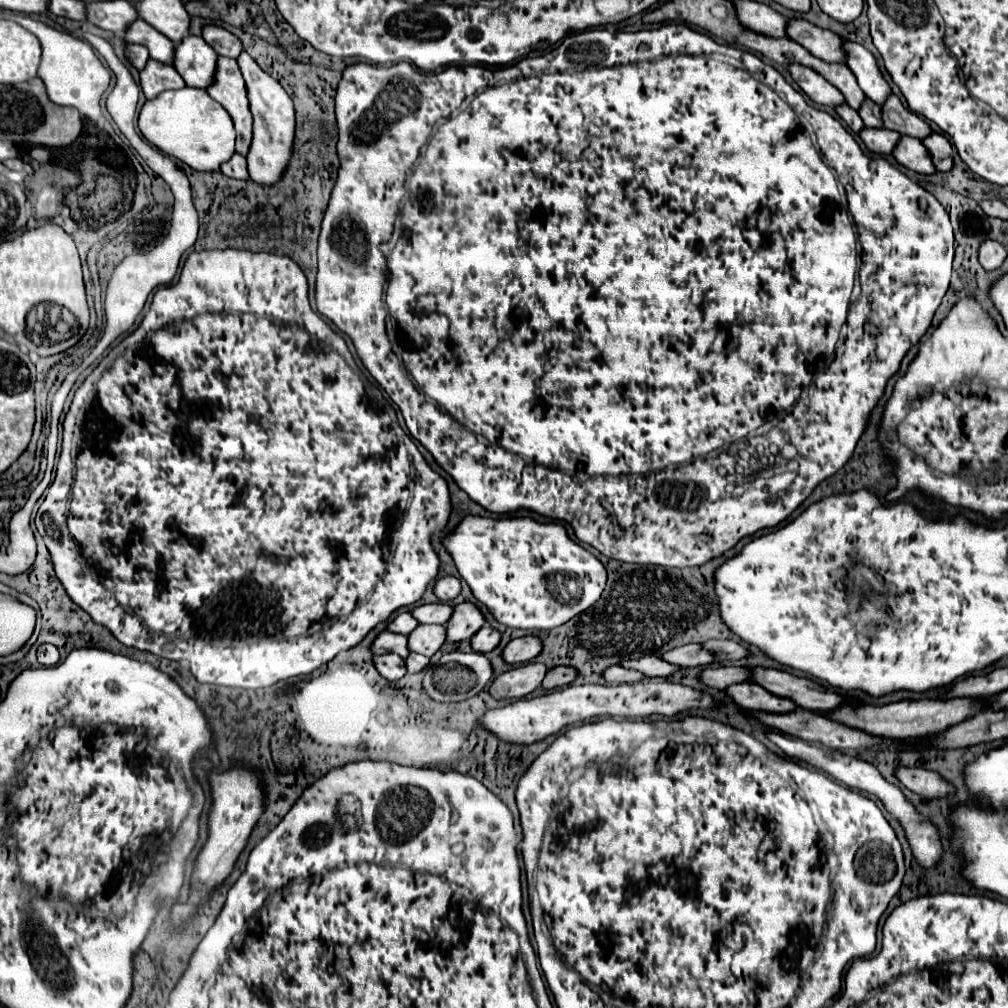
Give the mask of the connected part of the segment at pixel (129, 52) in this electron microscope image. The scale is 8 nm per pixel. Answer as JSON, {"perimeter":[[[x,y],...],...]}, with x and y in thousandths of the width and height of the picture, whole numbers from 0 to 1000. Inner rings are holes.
{"perimeter":[[[126,44],[124,48],[124,56],[126,60],[130,62],[130,65],[134,65],[136,69],[140,69],[148,58],[148,52],[144,46],[138,46],[138,44]]]}

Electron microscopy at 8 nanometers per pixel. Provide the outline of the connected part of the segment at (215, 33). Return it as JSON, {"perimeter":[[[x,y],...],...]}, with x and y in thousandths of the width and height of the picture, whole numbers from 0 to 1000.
{"perimeter":[[[201,26],[199,30],[199,36],[201,40],[205,40],[205,44],[217,54],[217,56],[227,56],[227,58],[233,58],[239,54],[241,46],[239,46],[239,40],[235,36],[231,36],[229,32],[225,32],[223,28],[219,26]]]}

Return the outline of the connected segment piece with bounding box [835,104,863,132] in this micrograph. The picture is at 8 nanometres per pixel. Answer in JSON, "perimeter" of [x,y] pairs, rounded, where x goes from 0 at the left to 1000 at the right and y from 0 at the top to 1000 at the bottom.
{"perimeter":[[[842,103],[828,105],[828,111],[834,115],[834,119],[836,119],[846,131],[852,131],[852,127],[856,127],[856,119],[852,117],[852,113],[850,113]]]}

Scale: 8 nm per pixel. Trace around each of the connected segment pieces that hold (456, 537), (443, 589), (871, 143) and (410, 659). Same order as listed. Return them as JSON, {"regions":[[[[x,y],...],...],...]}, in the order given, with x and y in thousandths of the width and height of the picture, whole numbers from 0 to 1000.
{"regions":[[[[465,510],[451,522],[449,528],[439,532],[438,538],[447,550],[457,573],[465,579],[469,591],[483,601],[483,605],[495,619],[505,623],[553,623],[588,601],[602,577],[600,562],[584,546],[568,538],[557,518],[535,518],[527,512],[485,514]]],[[[441,571],[441,573],[436,573],[430,581],[430,587],[432,591],[438,595],[438,597],[443,597],[443,595],[449,595],[455,587],[457,587],[457,577],[449,571]]],[[[856,127],[852,131],[854,139],[858,141],[858,145],[868,151],[868,153],[884,153],[884,149],[888,147],[890,139],[894,137],[892,131],[884,131],[880,127]]],[[[406,649],[406,651],[402,653],[402,659],[404,659],[404,667],[406,667],[406,669],[412,669],[412,667],[420,665],[420,663],[426,659],[426,653],[422,653],[422,651],[418,651],[418,649]]]]}

